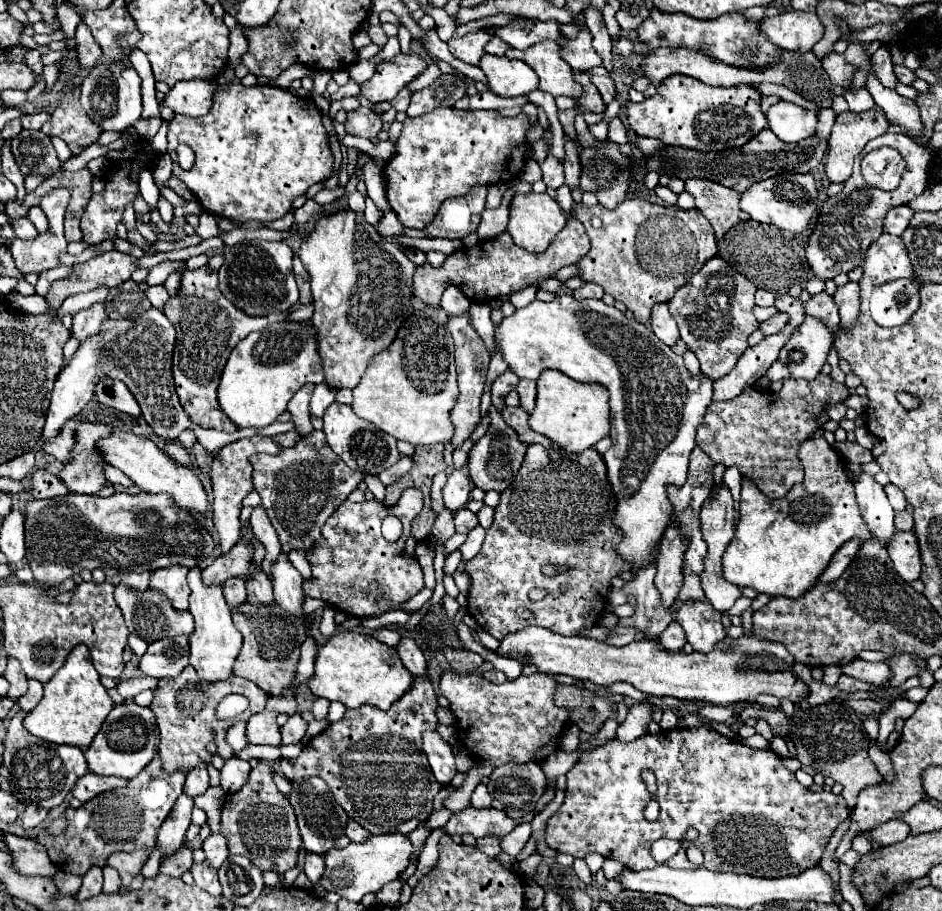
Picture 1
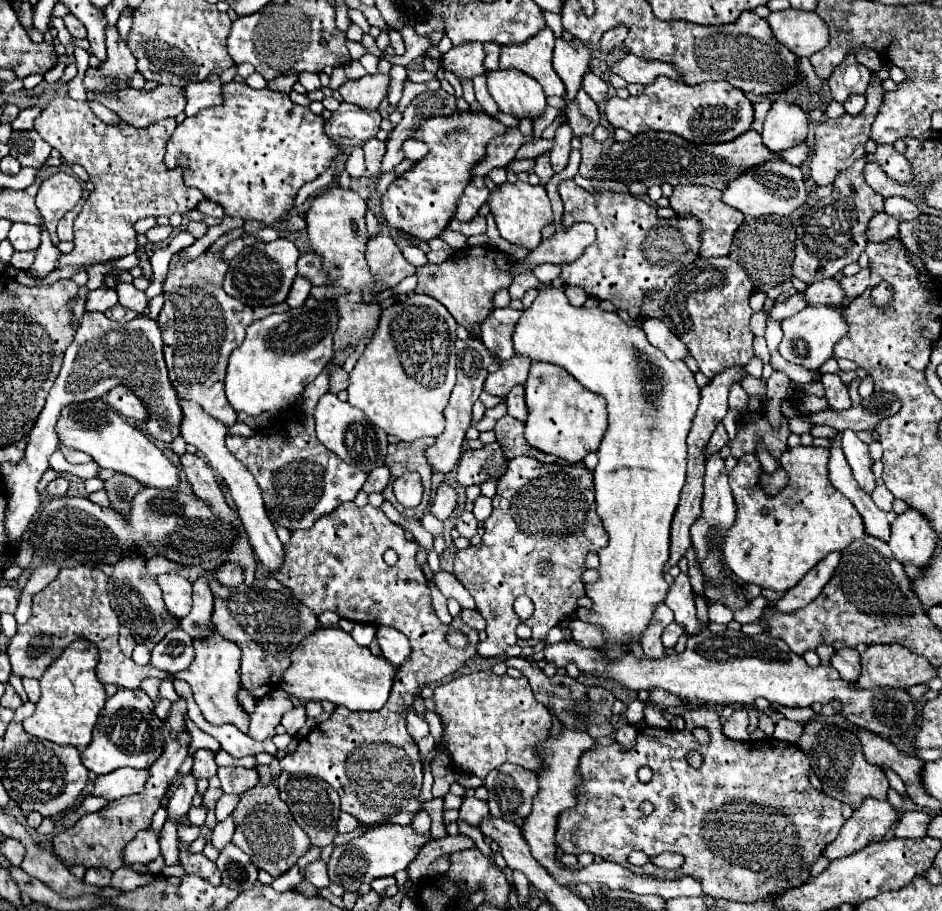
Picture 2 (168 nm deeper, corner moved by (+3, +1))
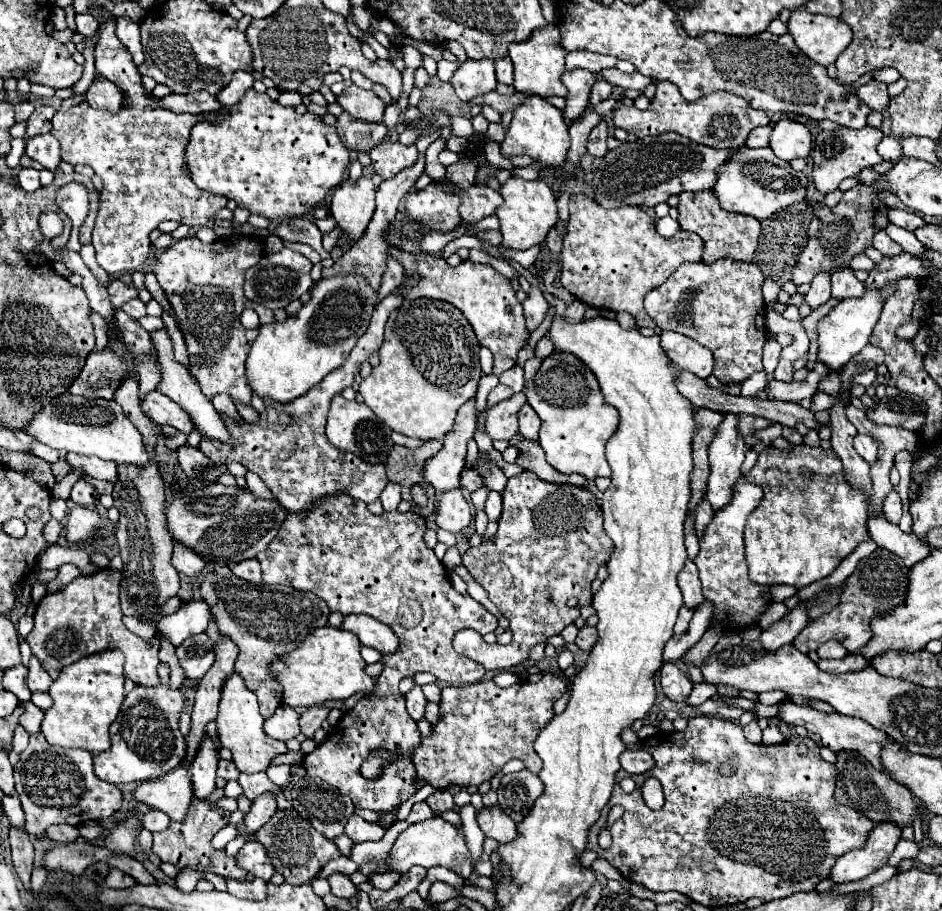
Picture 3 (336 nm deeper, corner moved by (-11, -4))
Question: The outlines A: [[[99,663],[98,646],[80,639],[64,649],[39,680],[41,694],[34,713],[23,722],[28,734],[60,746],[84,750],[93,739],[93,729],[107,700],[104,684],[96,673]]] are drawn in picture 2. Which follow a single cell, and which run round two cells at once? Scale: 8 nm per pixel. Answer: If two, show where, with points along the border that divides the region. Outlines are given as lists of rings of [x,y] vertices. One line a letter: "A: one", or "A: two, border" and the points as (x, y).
A: one

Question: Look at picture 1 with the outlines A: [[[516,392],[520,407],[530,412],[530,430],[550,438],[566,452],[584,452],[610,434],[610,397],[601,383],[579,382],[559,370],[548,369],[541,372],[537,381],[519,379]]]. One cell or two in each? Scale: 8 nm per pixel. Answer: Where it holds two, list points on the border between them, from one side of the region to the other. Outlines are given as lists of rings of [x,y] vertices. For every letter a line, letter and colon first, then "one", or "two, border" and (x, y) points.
A: two, border (536, 381), (535, 404), (531, 413)

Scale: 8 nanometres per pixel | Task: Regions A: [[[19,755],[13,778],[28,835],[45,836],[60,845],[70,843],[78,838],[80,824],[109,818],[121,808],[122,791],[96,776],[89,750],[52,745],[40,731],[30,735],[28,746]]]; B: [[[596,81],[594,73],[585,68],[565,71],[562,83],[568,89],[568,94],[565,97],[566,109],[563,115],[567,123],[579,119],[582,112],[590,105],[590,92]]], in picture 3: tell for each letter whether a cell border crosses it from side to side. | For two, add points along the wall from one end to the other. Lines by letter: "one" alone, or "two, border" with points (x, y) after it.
A: two, border (77, 827), (68, 823), (56, 823), (50, 825), (44, 831), (44, 835)
B: one

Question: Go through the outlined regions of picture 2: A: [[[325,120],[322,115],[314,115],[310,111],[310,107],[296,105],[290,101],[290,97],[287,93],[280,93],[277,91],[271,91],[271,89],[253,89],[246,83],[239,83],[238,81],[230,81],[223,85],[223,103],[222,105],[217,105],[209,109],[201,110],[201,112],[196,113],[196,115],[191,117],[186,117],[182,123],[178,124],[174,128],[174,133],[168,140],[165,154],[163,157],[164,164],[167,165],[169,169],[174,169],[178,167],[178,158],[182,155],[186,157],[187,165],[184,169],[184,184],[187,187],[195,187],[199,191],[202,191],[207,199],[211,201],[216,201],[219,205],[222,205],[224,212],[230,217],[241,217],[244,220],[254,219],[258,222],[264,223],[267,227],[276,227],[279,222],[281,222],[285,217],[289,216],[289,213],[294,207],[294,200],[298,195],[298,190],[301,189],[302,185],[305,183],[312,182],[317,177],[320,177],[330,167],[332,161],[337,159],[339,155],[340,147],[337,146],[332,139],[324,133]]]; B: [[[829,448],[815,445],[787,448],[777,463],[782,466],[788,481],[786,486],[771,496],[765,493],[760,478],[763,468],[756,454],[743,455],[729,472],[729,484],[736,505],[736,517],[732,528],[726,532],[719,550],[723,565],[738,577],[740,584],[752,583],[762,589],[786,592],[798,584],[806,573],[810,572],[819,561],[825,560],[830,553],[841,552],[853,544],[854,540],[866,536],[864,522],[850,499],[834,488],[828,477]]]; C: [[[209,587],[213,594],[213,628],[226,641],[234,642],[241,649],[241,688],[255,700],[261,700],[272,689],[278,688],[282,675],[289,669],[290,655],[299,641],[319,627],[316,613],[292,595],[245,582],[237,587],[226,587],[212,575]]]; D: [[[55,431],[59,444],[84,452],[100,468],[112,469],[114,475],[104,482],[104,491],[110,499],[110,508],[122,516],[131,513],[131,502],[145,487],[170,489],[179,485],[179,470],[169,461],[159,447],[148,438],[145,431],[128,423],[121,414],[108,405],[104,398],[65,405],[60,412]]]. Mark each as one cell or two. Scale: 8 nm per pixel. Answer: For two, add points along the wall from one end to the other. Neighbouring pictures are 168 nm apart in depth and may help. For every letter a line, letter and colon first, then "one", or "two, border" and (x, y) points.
A: one
B: one
C: one
D: two, border (115, 472), (123, 472), (132, 476), (145, 486)

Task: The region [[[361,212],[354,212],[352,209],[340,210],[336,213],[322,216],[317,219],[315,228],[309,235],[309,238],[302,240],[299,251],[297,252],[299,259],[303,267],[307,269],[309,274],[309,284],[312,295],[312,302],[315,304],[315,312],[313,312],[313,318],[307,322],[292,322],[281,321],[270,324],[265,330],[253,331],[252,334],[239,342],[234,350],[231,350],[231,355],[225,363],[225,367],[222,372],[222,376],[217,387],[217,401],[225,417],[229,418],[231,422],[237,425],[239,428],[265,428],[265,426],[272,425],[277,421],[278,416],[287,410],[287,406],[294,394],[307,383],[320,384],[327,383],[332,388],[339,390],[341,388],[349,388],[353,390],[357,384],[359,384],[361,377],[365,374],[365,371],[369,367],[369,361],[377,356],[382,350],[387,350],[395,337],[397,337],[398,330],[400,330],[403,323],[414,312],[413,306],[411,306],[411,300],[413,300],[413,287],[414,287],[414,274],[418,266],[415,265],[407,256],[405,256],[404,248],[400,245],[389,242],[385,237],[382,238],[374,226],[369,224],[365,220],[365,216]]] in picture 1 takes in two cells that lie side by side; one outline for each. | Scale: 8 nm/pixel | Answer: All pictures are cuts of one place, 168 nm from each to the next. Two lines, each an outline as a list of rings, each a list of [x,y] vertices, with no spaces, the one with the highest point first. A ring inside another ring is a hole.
[[[346,209],[322,216],[297,252],[309,274],[315,304],[310,321],[318,335],[324,382],[336,390],[353,390],[369,361],[393,344],[398,330],[414,312],[411,300],[418,266],[405,256],[402,246],[382,238],[363,215]]]
[[[281,321],[270,324],[265,330],[253,331],[239,342],[225,363],[217,387],[217,401],[225,417],[239,428],[265,428],[277,421],[278,416],[287,410],[294,394],[307,383],[320,384],[325,376],[318,354],[315,327],[311,321]]]

